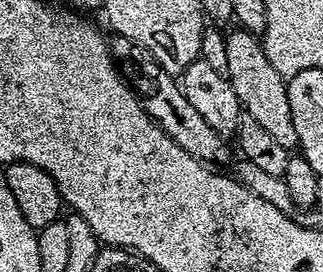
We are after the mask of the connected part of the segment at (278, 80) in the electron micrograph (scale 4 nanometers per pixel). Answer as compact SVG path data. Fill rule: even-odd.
M236 27L234 31L226 33L225 58L229 66L225 75L233 90L237 90L237 98L246 119L258 122L281 146L288 150L298 149L297 126L293 126L293 110L289 110L287 80L277 74L273 62L269 62L263 49L263 41L256 33L247 32L240 27Z

